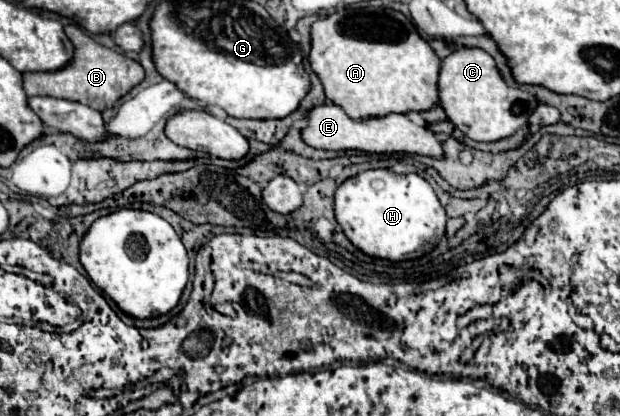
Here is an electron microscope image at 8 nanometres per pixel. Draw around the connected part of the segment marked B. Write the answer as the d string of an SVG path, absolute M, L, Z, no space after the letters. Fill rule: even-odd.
M64 25L64 33L70 39L70 43L74 45L74 55L72 55L70 63L56 71L24 73L22 87L26 89L28 97L50 95L50 97L78 101L96 111L104 111L104 109L110 109L118 97L128 93L136 83L140 83L144 79L144 69L140 67L140 63L136 63L134 59L130 59L122 53L106 49L104 45L98 45L80 27Z

